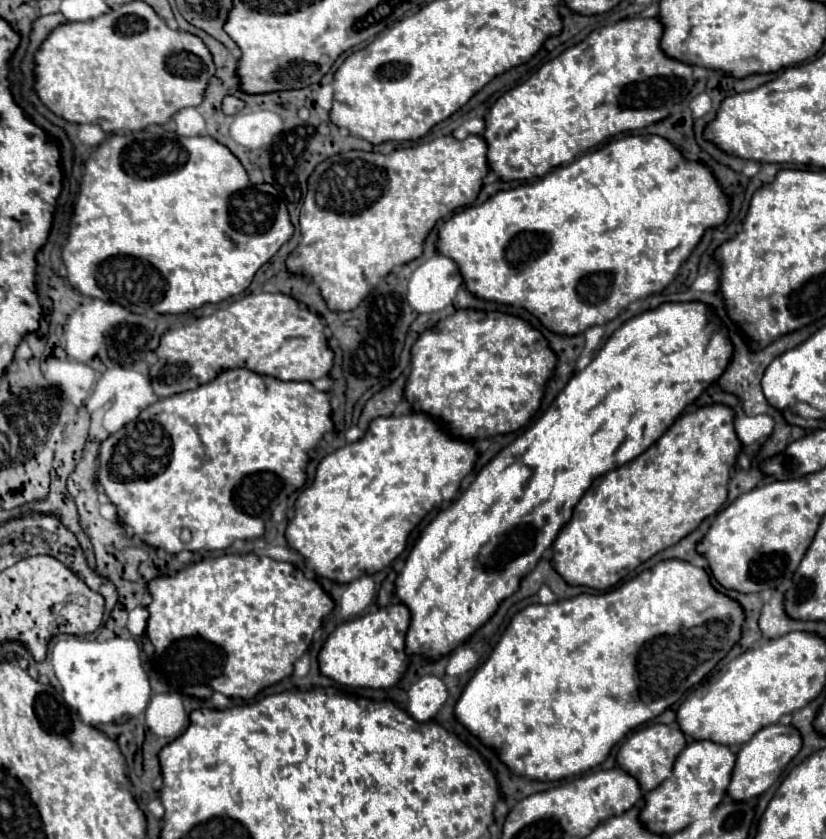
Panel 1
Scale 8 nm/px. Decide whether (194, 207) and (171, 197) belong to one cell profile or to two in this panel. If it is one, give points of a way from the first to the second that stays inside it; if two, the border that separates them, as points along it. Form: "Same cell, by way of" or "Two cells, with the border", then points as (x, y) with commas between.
Same cell, by way of (178, 194)

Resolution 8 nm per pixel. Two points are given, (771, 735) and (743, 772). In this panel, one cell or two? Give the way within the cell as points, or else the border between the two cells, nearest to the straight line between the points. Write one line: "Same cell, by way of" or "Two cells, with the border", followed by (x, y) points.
Same cell, by way of (761, 737), (745, 764)

